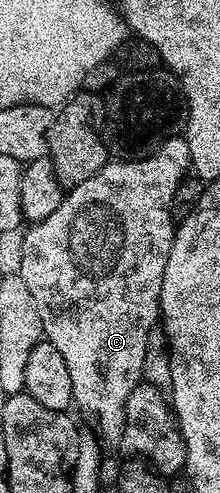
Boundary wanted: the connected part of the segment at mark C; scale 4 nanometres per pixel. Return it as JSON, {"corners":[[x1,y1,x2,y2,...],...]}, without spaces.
{"corners":[[175,137,165,139,150,155,142,159,127,159,125,161,107,161,88,181,80,181,75,187,69,188,63,194,60,205,44,221,29,224,25,228,26,236,22,239,22,248,18,251,18,267,16,274,28,285,28,293,32,293,32,301,36,301,36,309,40,313,42,333,45,342,56,345,60,349,60,357,68,364,68,374,72,376,73,406,79,407,86,415,94,418,94,427,103,440,117,444,122,438,122,430,126,428,126,406,132,389,143,382,142,370,146,364,146,350,150,347,150,337,160,319,160,289,164,281,164,265,168,265,168,253,172,249,176,223,170,215,170,206,176,194,177,186,186,178,191,170,190,154,185,138]]}

